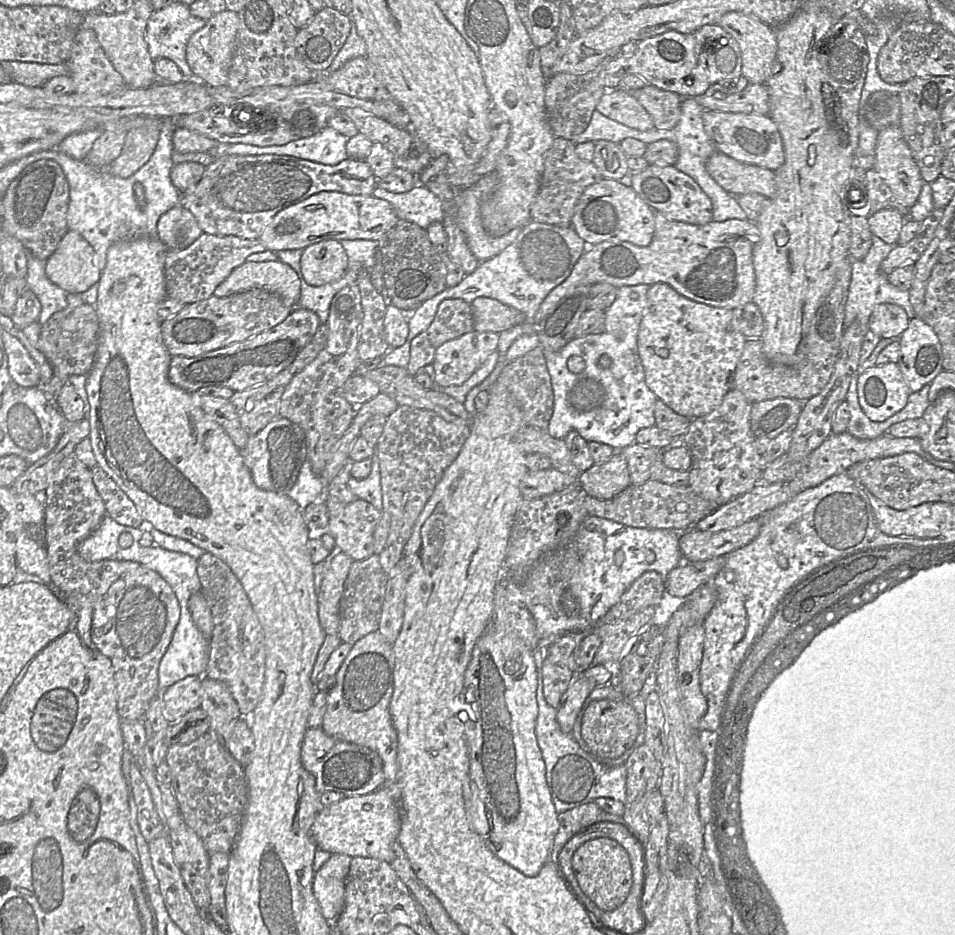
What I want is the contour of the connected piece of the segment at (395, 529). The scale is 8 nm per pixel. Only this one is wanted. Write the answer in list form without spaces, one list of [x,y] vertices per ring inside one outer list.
[[[398,405],[387,418],[375,447],[381,473],[383,512],[390,519],[390,534],[384,550],[379,555],[387,576],[404,556],[404,548],[421,512],[470,433],[471,426],[468,424],[448,422],[433,411],[405,405]]]

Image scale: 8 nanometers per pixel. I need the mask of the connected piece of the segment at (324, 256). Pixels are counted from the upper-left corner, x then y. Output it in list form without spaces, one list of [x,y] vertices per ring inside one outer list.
[[[326,240],[303,250],[300,260],[304,280],[315,286],[339,281],[348,267],[347,254],[339,241]]]

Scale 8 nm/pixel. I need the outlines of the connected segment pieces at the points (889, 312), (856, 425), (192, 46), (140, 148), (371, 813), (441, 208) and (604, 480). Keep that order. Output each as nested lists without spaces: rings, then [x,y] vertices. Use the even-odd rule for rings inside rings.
[[[883,303],[873,309],[868,327],[881,339],[900,337],[908,327],[909,321],[910,319],[901,306]]]
[[[859,372],[852,377],[845,398],[850,410],[846,432],[859,439],[874,439],[884,435],[887,429],[896,423],[896,420],[891,423],[890,420],[875,423],[866,416],[858,400],[858,376]]]
[[[226,9],[220,13],[213,14],[213,16],[206,21],[204,27],[190,37],[186,47],[186,59],[192,72],[200,78],[204,84],[213,87],[223,87],[227,85],[238,28],[238,14]]]
[[[148,118],[142,125],[128,131],[120,155],[105,171],[116,177],[127,178],[145,165],[155,151],[162,121],[161,118]]]
[[[386,784],[366,795],[346,797],[335,804],[322,807],[311,827],[313,840],[321,850],[330,854],[345,854],[351,858],[379,859],[388,864],[395,859],[399,831],[397,804],[393,790]]]
[[[418,184],[412,190],[405,193],[393,193],[381,188],[376,188],[372,197],[387,201],[393,207],[399,219],[414,223],[425,230],[427,230],[428,226],[434,222],[443,223],[448,216],[454,216],[456,219],[456,205],[454,203],[454,198],[452,204],[444,202],[423,185]]]
[[[621,452],[603,464],[593,464],[582,472],[577,482],[586,495],[599,500],[608,500],[631,485],[628,465]]]

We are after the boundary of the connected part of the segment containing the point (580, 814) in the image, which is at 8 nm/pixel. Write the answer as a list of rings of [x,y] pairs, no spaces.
[[[594,801],[558,814],[559,829],[554,838],[549,860],[558,863],[564,845],[577,833],[599,822],[623,823],[622,817],[602,810]]]

